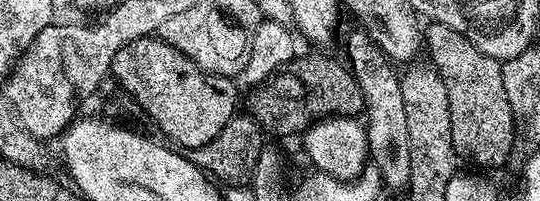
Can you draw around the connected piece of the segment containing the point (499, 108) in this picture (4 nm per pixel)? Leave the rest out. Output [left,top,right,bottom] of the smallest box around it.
[423,21,517,166]

